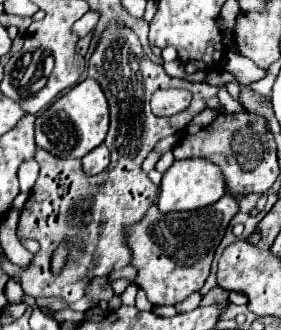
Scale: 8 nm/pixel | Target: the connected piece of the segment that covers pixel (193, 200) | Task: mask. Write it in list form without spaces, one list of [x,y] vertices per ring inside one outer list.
[[[182,159],[182,161],[174,161],[172,167],[162,177],[158,209],[160,209],[160,213],[194,211],[194,209],[212,205],[222,195],[224,195],[224,177],[222,177],[222,171],[216,169],[216,165],[212,161],[206,161],[206,159]]]

